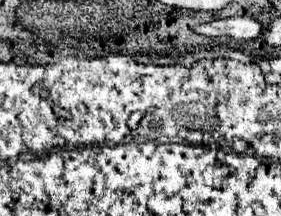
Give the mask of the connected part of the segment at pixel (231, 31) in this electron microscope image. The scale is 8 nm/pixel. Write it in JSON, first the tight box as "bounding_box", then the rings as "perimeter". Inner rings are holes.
{"bounding_box":[192,16,262,40],"perimeter":[[[240,16],[240,18],[222,18],[222,20],[212,20],[206,24],[198,24],[192,28],[196,34],[204,36],[232,36],[238,40],[254,40],[262,34],[262,26],[250,18],[250,16]]]}

